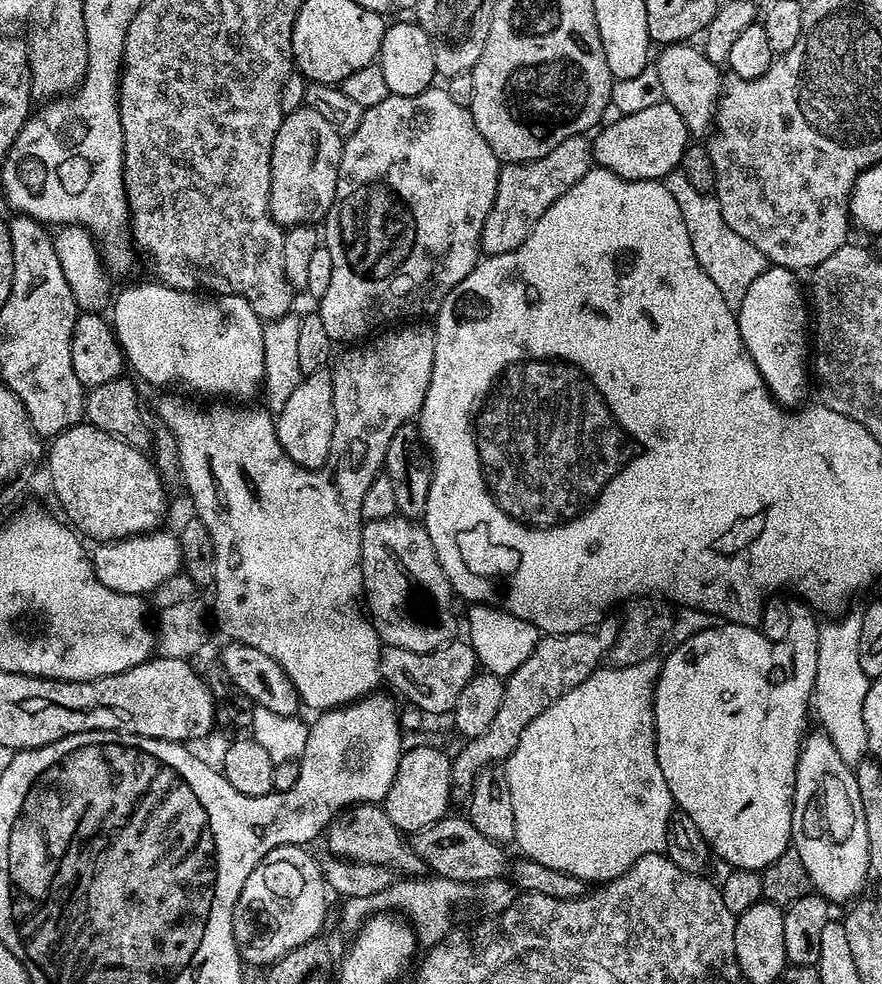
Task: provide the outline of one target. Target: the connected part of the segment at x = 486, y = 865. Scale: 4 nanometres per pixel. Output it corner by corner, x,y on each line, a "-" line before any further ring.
449,814
429,828
411,833
410,847
437,877
454,879
458,883
480,884
485,880
501,878
506,872
505,849
486,838
486,834
478,834
478,830
474,830
472,823
463,815

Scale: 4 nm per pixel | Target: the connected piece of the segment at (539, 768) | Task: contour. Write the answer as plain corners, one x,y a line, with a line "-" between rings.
659,659
644,660
634,666
614,668
601,666
578,686
574,686
562,698
558,698
530,726
524,728
518,746
508,755
506,775
510,786
510,802
514,802
514,826
516,827
515,843
520,844
519,851
525,856
534,858
534,862
542,862
558,872
570,874
585,882
603,882
613,880
622,875
638,858
646,854
664,852
668,846
668,820
674,811
674,801
666,786
666,778
662,774
662,766
658,764
656,753
656,723
652,717
652,695
656,692
656,679
660,677

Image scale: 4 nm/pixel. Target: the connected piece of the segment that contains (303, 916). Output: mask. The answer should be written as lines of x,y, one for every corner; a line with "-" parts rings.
283,844
265,852
262,862
258,862
250,878
246,878
246,886
242,886
242,894
238,894
232,915
236,948
245,965
271,966
290,950
321,935
320,927
328,916
330,892
317,857
312,857
304,848
307,847

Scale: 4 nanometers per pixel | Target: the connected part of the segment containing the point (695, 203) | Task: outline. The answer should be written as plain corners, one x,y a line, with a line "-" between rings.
679,170
665,176
662,183
674,194
674,202
678,202
678,210
682,210
682,222
686,222
686,230
690,234
690,246
694,246
694,258
698,258
698,266
710,274
714,286
726,298
726,302
734,310
739,309
742,298
746,298
746,290
754,283
754,278
762,274
766,267
764,255
742,234
730,230
726,226
726,218
722,218
720,203
716,201
715,195
699,192
690,186
686,174

